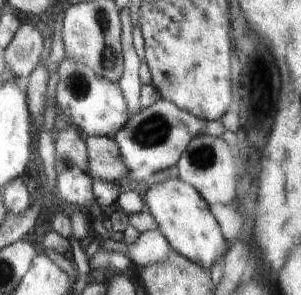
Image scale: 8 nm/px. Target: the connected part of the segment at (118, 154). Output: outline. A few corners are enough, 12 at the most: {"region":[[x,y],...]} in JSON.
{"region":[[85,137],[87,173],[120,181],[130,175],[115,138]]}

